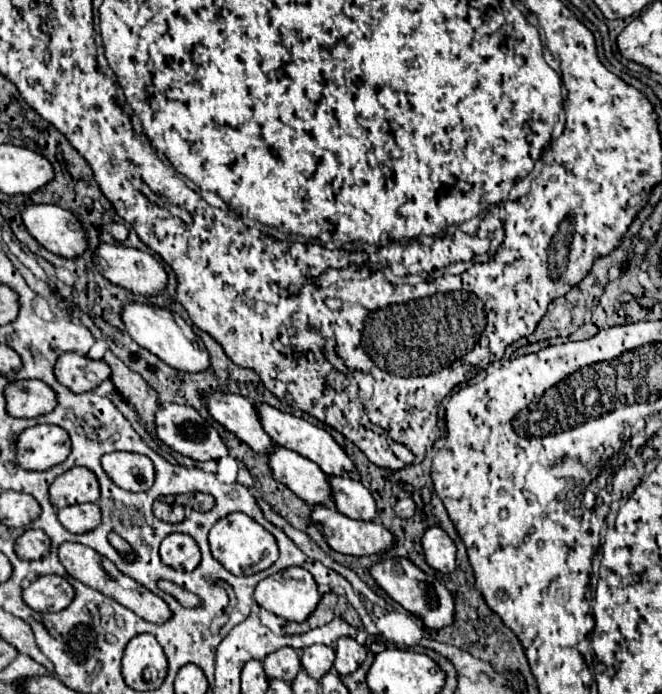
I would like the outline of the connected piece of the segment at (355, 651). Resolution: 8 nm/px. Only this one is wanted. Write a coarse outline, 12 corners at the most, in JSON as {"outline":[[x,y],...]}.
{"outline":[[339,638],[333,666],[341,676],[355,672],[367,656],[353,638]]}

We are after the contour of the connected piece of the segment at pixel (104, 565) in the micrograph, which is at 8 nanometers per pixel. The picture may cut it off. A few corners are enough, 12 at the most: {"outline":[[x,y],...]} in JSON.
{"outline":[[63,542],[59,562],[147,622],[171,608],[93,548]]}

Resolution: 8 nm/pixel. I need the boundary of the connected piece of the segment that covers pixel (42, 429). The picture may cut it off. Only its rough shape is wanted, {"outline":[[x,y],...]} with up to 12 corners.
{"outline":[[37,424],[17,436],[17,466],[47,470],[71,452],[59,426]]}

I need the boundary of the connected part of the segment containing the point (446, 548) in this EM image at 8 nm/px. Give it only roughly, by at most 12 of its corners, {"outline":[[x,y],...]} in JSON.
{"outline":[[439,526],[427,528],[425,560],[443,574],[455,570],[457,548]]}

